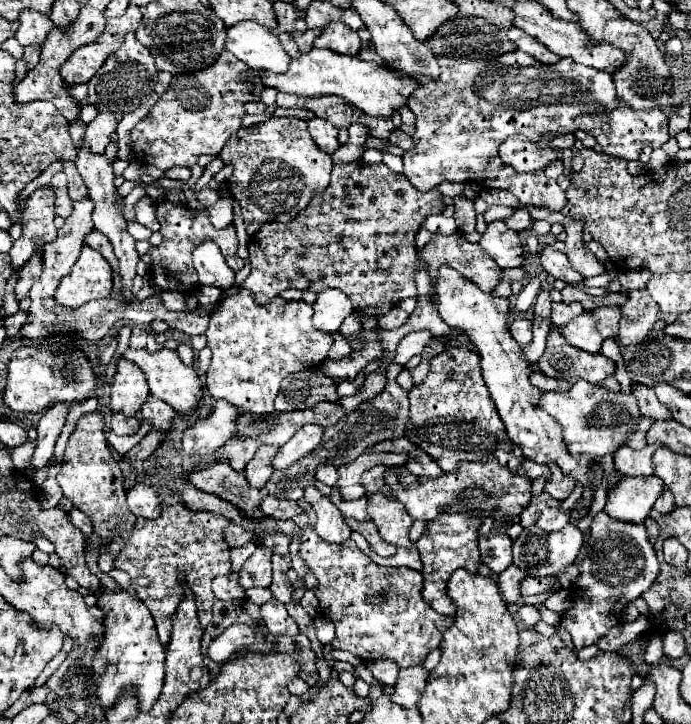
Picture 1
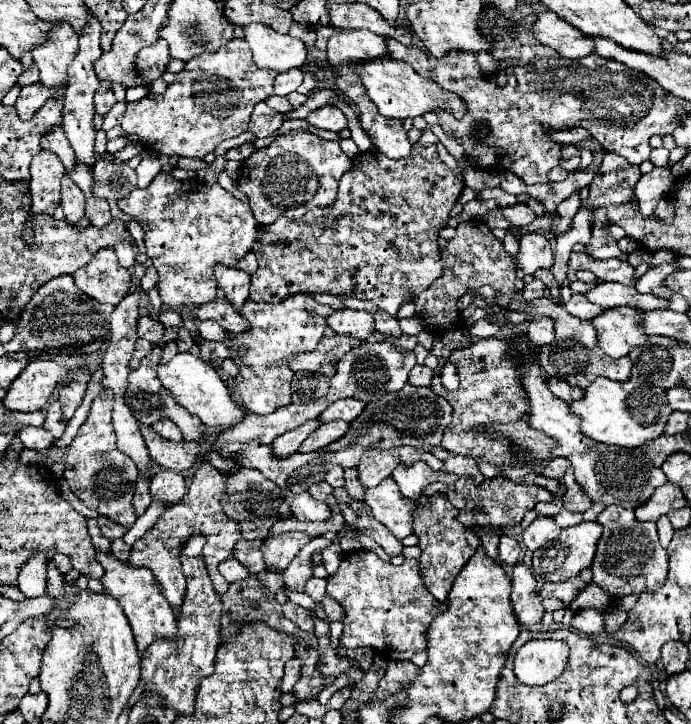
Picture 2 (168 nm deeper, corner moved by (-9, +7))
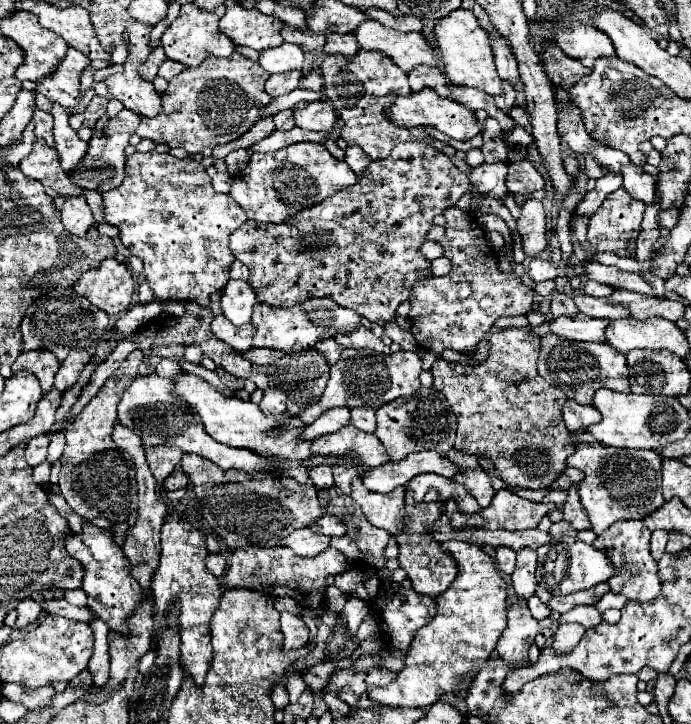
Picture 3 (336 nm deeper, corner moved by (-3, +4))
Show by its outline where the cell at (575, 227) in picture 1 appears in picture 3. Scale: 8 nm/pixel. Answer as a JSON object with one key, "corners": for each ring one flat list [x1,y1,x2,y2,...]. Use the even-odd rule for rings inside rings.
{"corners":[[624,188,616,190,610,196,606,196,606,200,598,208,598,212,590,218,588,242,600,252,616,252,616,250,622,250,622,248,630,246,632,256,634,256,634,240,640,232,642,216,644,216,644,204,640,200,632,198]]}

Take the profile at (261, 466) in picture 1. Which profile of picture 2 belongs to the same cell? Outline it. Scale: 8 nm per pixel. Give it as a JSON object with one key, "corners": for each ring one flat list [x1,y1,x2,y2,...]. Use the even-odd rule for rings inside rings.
{"corners":[[310,419,310,421,306,421,304,425,288,431,288,433,284,433,284,435,280,435,280,437,272,443,274,455,276,455,276,457,288,457,288,455,296,453,296,451,300,449,302,441,304,441,312,431,316,431,318,427,320,427,320,421,318,421,318,419]]}

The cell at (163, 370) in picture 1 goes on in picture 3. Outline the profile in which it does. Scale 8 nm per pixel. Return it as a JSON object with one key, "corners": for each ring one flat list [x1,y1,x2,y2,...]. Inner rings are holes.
{"corners":[[180,372,174,378,174,390,180,398,184,398,202,418,204,430,216,440,222,442,226,446,234,446,234,448,248,448,254,450,258,454,264,456,282,456,288,460,304,460,308,456,312,456,310,452,310,442,298,440,298,434,302,432,302,428,296,428,296,432,284,432,284,434,270,434,270,430,274,426,278,426,284,420,290,420,290,414,278,414,278,416,264,416,258,408,258,404,250,402,250,400,242,400,238,396,226,396,224,392,220,392,216,386,212,386,210,382,202,380,196,374,190,372]]}

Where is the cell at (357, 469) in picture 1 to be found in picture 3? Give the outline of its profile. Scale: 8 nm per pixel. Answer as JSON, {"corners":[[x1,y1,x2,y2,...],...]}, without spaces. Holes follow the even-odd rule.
{"corners":[[428,450,428,452,416,452,412,456,406,456,398,462,386,462,376,468,364,468,362,472,362,484,370,492,390,492,398,486,408,484,414,476,422,472,434,472,442,476,454,476,458,472,458,466,454,466,444,456]]}

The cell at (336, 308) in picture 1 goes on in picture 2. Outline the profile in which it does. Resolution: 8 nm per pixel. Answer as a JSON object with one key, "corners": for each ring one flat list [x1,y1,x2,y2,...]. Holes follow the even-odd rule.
{"corners":[[344,309,344,311,336,311,334,315,330,315,328,327,336,335,352,335,360,341,376,333,374,317,366,311,354,311,354,309]]}

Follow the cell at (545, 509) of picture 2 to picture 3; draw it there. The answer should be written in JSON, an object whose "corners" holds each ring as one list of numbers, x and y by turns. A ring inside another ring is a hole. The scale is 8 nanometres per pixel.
{"corners":[[550,489,543,499,544,503,553,503,557,509,562,509,567,499,567,491]]}

